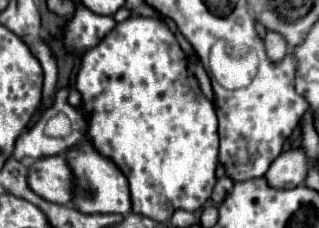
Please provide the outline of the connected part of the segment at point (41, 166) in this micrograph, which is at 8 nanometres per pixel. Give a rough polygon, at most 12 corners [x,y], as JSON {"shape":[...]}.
{"shape":[[64,157],[28,167],[28,187],[46,201],[70,201]]}

